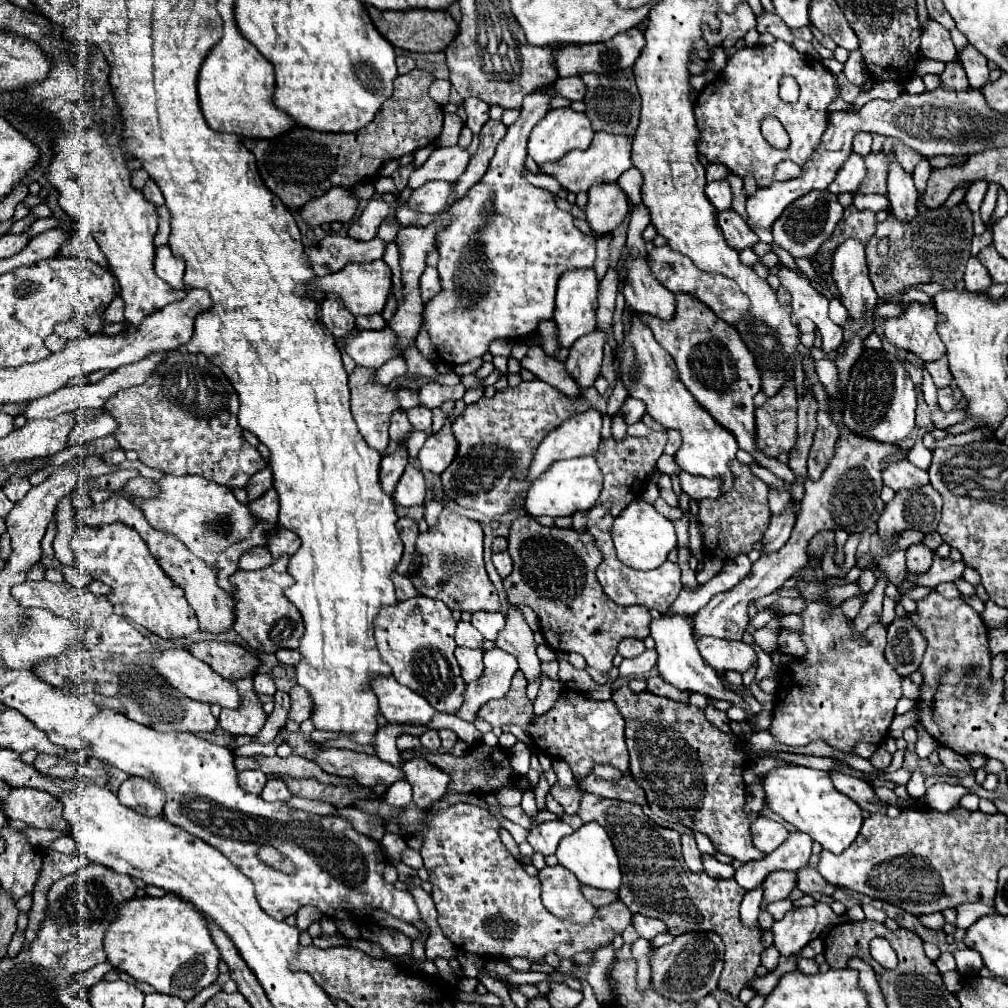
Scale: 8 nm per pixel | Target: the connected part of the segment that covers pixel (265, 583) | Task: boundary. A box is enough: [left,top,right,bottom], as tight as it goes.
[230,555,302,653]

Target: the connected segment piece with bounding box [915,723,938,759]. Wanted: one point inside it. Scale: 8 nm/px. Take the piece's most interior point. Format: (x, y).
(925, 745)

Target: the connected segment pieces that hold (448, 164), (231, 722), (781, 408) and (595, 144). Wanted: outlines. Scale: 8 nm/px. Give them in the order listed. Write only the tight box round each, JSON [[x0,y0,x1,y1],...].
[[408,147,470,189],[218,675,266,735],[756,379,796,455],[540,131,632,193]]

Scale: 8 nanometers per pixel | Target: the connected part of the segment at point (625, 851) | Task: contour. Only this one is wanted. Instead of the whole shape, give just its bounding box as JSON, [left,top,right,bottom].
[578,793,762,997]

